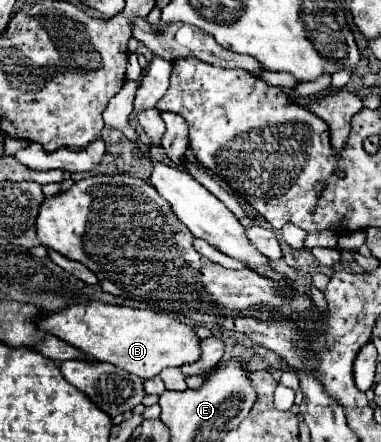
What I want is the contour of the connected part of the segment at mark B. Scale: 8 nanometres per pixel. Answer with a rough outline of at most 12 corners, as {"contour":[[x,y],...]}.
{"contour":[[91,301],[43,315],[93,359],[141,379],[201,357],[179,319]]}

